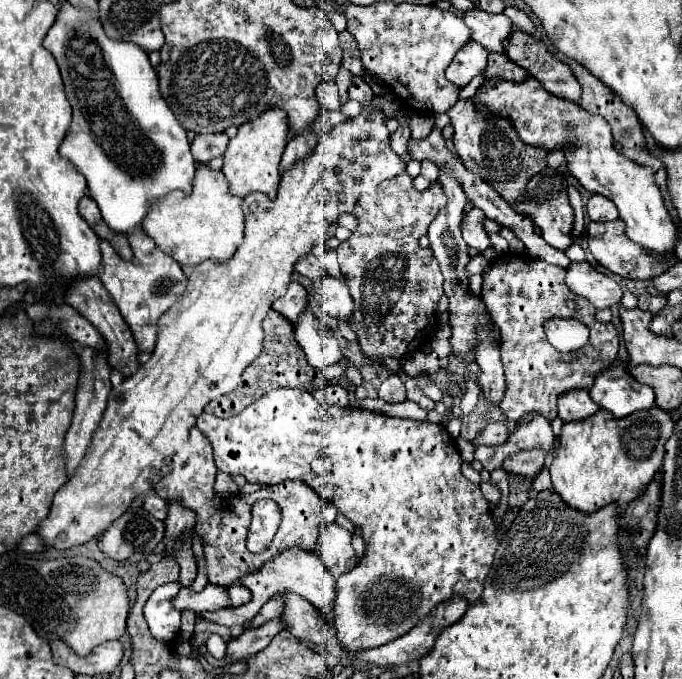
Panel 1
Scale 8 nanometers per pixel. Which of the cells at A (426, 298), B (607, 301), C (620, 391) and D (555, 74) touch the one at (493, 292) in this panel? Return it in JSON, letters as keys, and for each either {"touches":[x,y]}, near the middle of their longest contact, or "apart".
{"A":"apart","B":{"touches":[576,293]},"C":{"touches":[598,374]},"D":"apart"}

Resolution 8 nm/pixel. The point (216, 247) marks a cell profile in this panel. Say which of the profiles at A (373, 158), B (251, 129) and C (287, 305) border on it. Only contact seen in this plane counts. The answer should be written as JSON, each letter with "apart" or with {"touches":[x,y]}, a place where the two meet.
{"A":{"touches":[237,246]},"B":{"touches":[228,185]},"C":"apart"}

